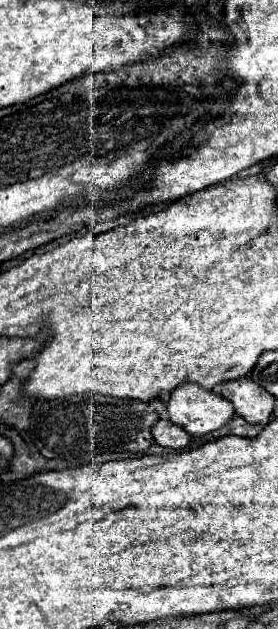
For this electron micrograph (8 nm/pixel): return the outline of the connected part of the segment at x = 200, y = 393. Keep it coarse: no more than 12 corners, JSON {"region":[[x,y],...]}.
{"region":[[193,383],[171,391],[169,419],[193,437],[221,429],[233,405]]}

